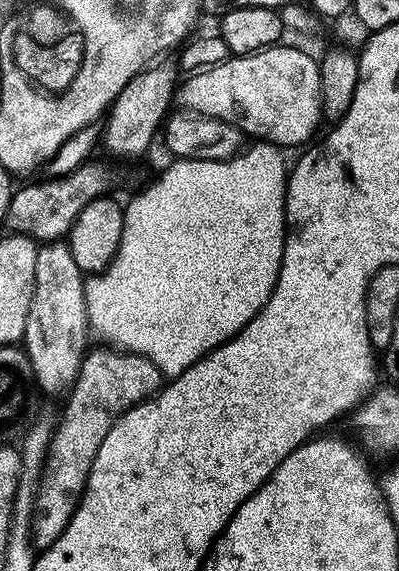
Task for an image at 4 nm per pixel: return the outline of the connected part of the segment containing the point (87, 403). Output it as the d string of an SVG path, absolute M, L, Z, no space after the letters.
M115 347L100 348L104 349L89 348L85 352L76 379L67 390L64 414L56 429L54 425L48 442L32 519L32 543L40 551L50 548L62 531L66 531L88 488L88 476L98 447L102 447L102 439L106 439L112 425L132 406L155 397L166 384L165 370L150 363L150 359Z

